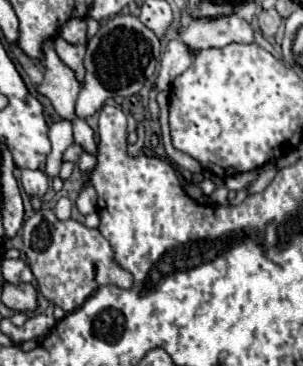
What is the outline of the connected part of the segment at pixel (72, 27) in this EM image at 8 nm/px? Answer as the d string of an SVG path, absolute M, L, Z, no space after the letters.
M71 19L69 23L65 23L65 27L61 29L61 37L69 43L83 43L85 41L85 19Z

